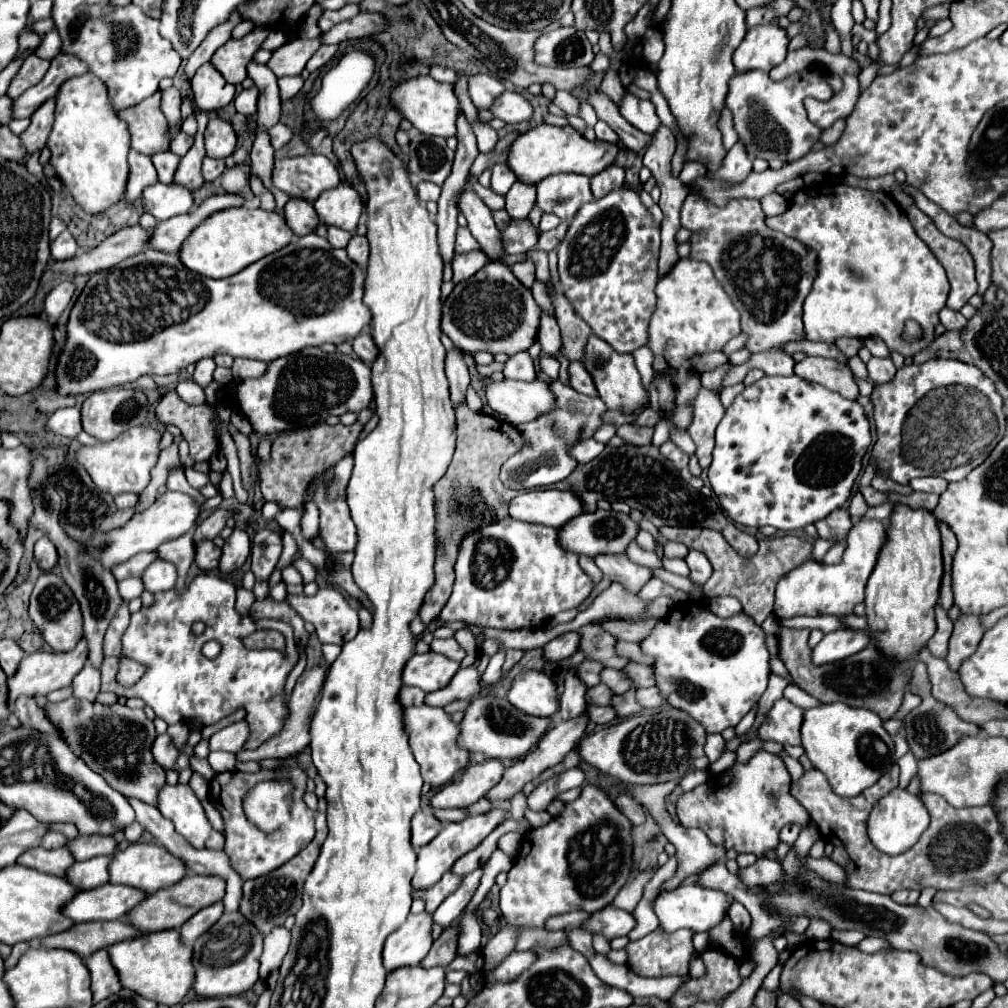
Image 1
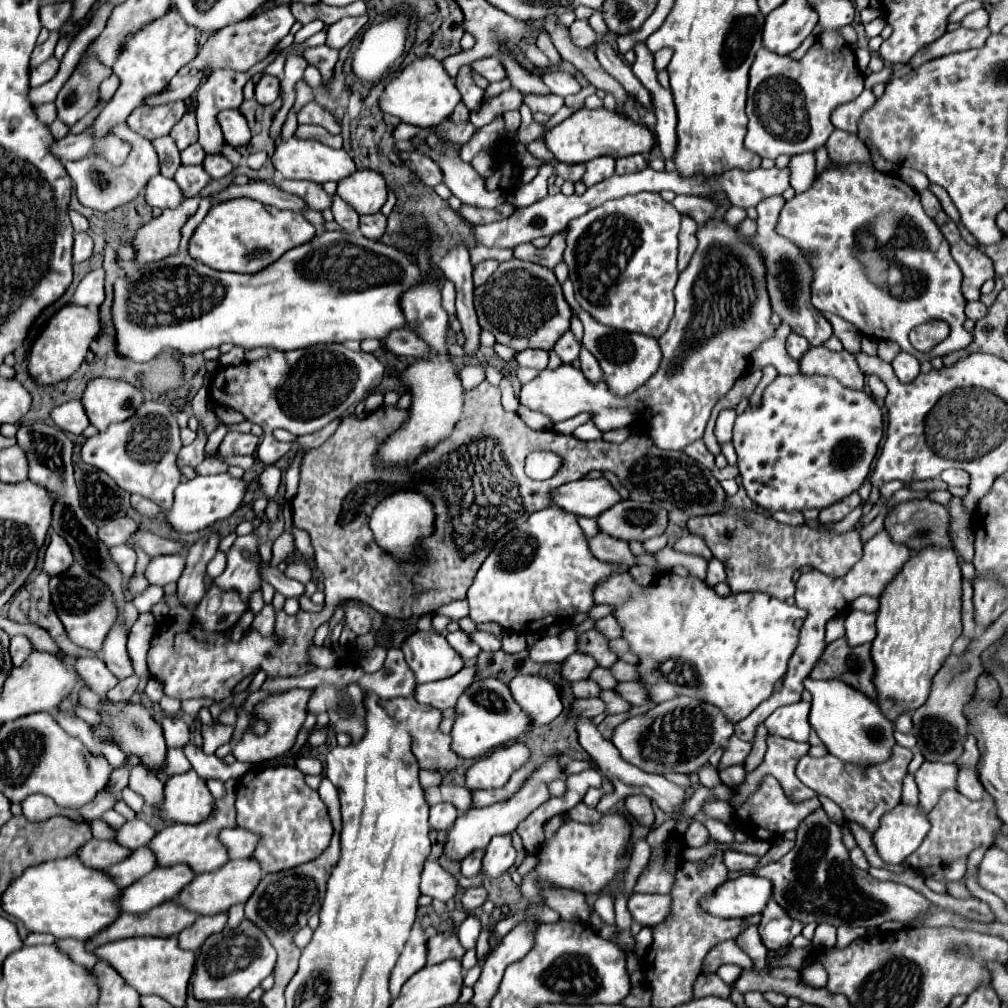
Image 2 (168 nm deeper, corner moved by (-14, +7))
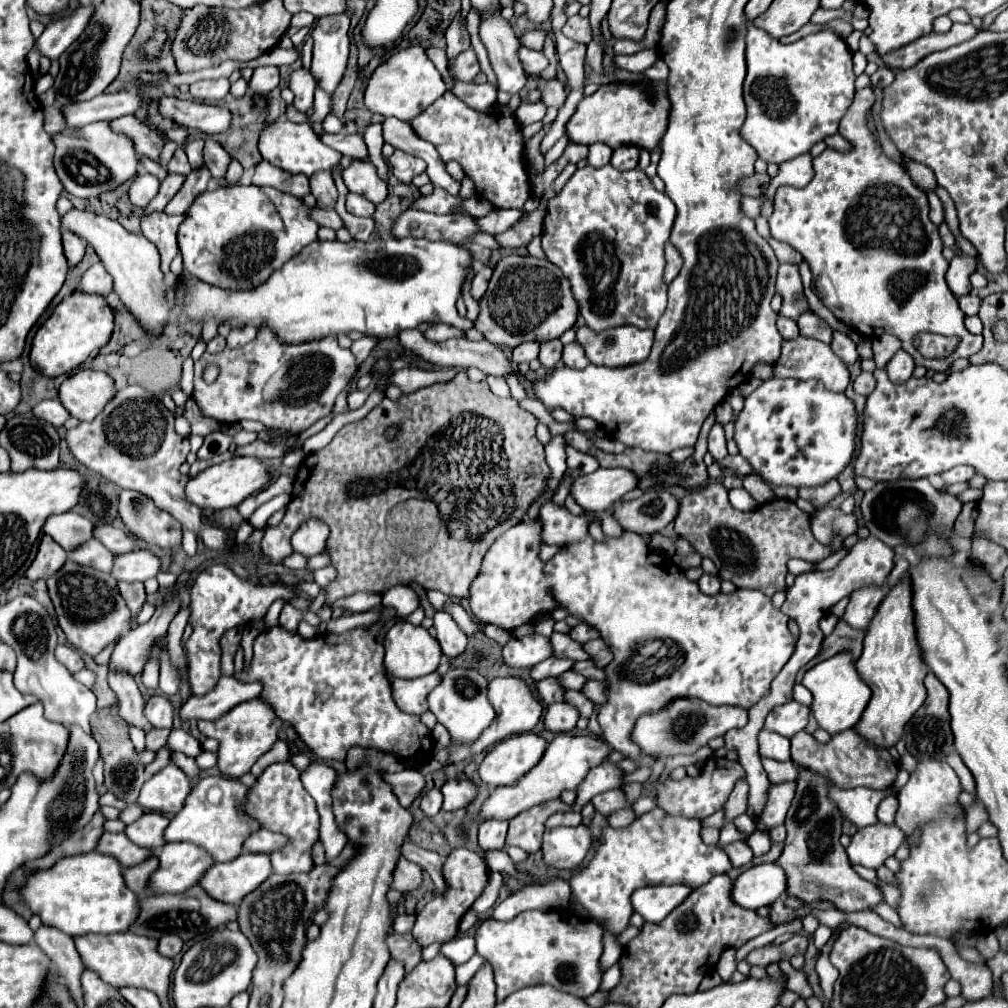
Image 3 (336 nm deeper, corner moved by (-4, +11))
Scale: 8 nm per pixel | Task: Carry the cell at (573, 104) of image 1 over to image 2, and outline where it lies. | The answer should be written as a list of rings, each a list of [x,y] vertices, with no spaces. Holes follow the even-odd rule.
[[[564,70],[546,72],[544,74],[544,84],[550,88],[552,94],[558,94],[558,96],[570,96],[570,94],[578,94],[582,90],[578,80]]]

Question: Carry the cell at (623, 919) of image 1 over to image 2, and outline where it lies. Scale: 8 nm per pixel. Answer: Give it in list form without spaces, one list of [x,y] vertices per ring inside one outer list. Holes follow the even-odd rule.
[[[632,894],[628,900],[628,912],[632,920],[642,926],[660,924],[670,910],[670,896],[662,894]]]

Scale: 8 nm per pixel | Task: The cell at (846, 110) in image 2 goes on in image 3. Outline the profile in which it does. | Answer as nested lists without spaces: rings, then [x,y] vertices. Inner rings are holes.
[[[872,86],[858,90],[838,130],[852,144],[850,152],[824,150],[820,156],[814,158],[814,178],[804,188],[778,188],[774,212],[768,218],[770,232],[776,240],[794,246],[804,256],[804,260],[810,262],[820,300],[840,322],[854,328],[866,338],[876,336],[876,330],[894,334],[902,340],[902,348],[912,354],[918,366],[924,366],[926,370],[934,372],[946,372],[950,370],[954,360],[970,358],[972,354],[980,352],[982,336],[974,336],[964,328],[964,312],[960,310],[958,300],[950,294],[950,288],[946,286],[944,274],[948,270],[948,260],[942,256],[938,226],[934,226],[928,218],[926,194],[922,194],[922,190],[912,184],[906,166],[896,164],[882,152],[880,144],[874,140],[868,128],[868,112],[872,106]],[[918,332],[960,336],[962,340],[952,356],[944,360],[926,360],[914,348],[914,338],[918,336]]]

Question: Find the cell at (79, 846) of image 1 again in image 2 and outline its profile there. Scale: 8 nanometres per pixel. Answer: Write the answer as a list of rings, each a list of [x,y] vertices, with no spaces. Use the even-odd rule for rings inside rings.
[[[132,820],[126,822],[124,826],[120,826],[114,832],[114,842],[118,842],[120,846],[126,846],[130,850],[136,850],[140,846],[146,846],[152,838],[154,838],[156,830],[152,826],[148,826],[144,820]]]

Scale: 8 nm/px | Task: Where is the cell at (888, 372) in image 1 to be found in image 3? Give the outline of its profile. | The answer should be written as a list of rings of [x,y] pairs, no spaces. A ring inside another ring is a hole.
[[[898,350],[898,354],[894,354],[894,358],[886,364],[886,372],[894,384],[904,384],[914,372],[912,356],[904,350]]]

